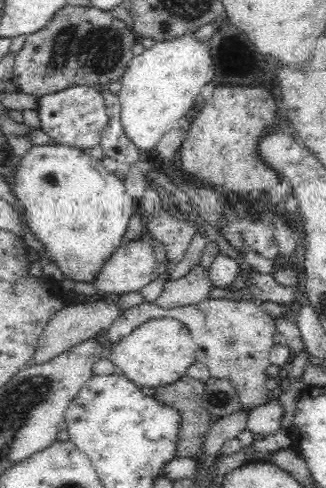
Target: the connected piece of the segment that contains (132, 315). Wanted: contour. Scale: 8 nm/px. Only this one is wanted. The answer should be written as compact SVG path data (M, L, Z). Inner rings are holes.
M207 299L192 305L184 307L175 307L174 309L162 309L150 302L131 307L122 311L121 315L109 326L108 339L115 344L132 333L140 325L153 321L154 319L176 319L189 330L190 336L197 345L195 359L205 363L209 369L209 375L216 379L229 379L236 388L239 397L238 410L250 413L256 407L266 405L272 397L270 390L266 388L266 368L271 364L269 360L270 350L275 345L273 336L276 333L273 318L261 306L256 299Z

